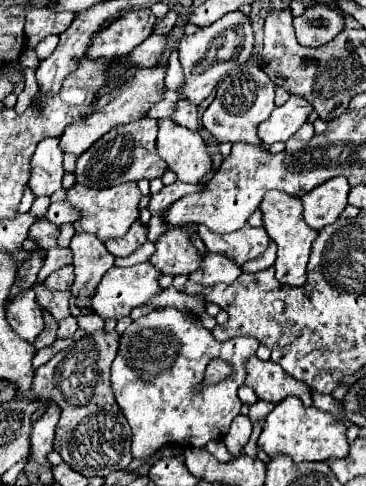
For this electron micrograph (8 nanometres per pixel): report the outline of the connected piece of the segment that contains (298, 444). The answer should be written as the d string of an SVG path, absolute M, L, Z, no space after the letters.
M287 397L275 405L275 409L265 419L257 443L269 457L289 455L295 463L327 461L331 457L347 457L349 453L349 443L345 439L345 425L339 423L327 411L319 411L317 407L303 407L303 403L297 397Z

